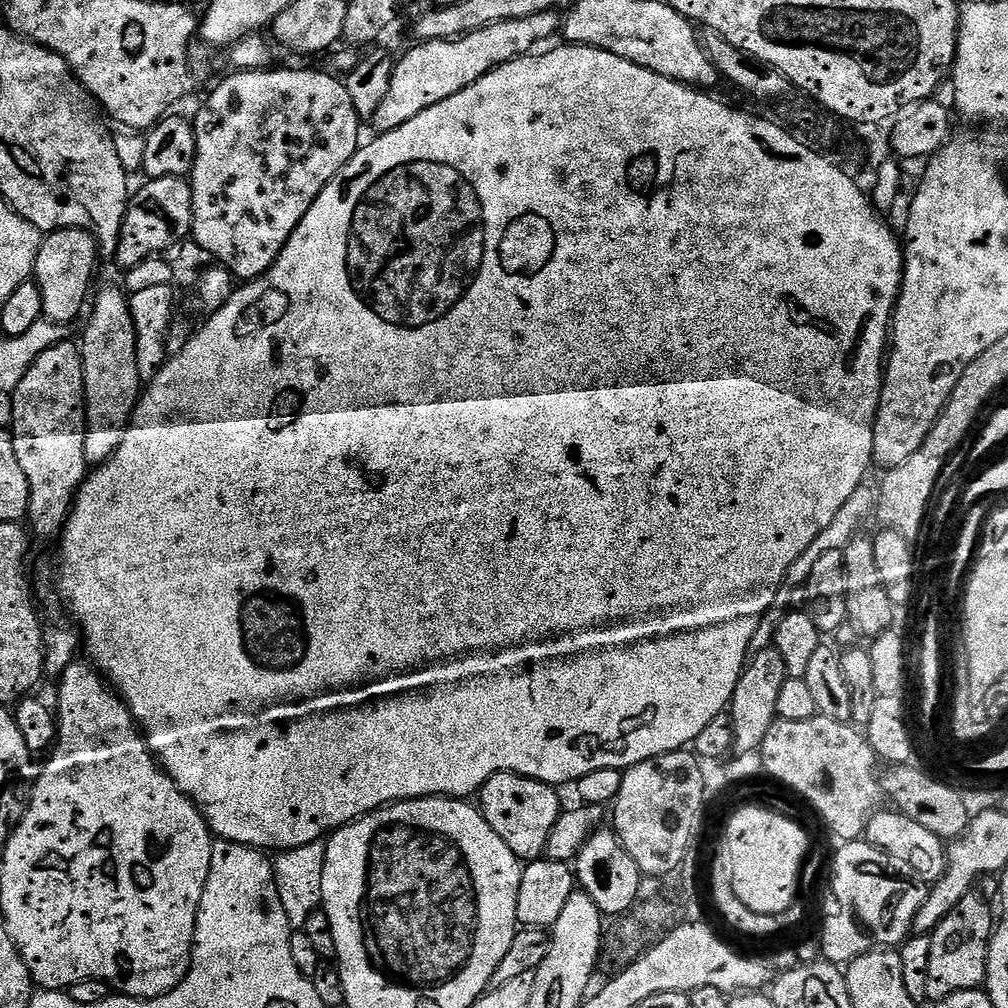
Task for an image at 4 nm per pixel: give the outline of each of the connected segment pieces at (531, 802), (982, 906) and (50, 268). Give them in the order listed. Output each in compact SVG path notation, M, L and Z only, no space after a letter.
M499 772L480 789L478 807L486 822L490 822L490 830L510 846L512 853L522 862L533 862L547 853L550 836L562 811L560 796L556 792L559 791L553 785L539 784L512 772Z
M969 894L946 914L946 918L932 931L930 942L930 978L928 1000L939 1002L960 992L979 989L986 978L988 947L994 931L994 916L984 900Z
M52 230L41 239L34 279L40 285L44 316L56 324L68 324L84 308L92 271L96 268L98 245L88 230Z

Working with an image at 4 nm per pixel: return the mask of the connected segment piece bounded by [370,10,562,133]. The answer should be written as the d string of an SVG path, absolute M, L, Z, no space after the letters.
M547 10L516 19L499 20L496 24L487 24L484 28L478 28L455 39L413 43L413 48L401 60L395 61L390 90L386 90L386 98L382 98L382 102L376 107L370 124L376 127L377 133L394 130L422 110L478 82L478 78L482 78L492 69L512 60L519 60L521 56L539 49L543 40L548 40L555 32L557 35L561 31L562 16L556 12L558 11Z

